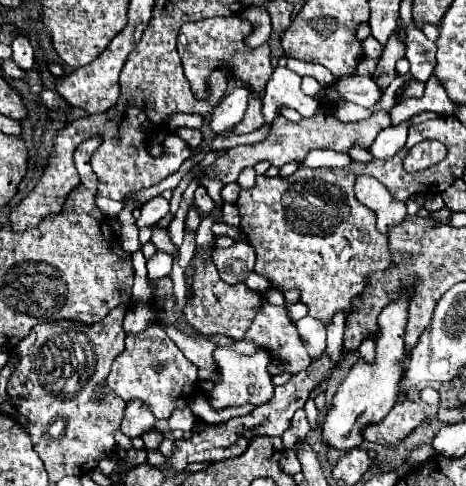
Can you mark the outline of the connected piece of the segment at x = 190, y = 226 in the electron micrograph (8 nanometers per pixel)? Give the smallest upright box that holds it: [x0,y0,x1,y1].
[185,205,201,233]

